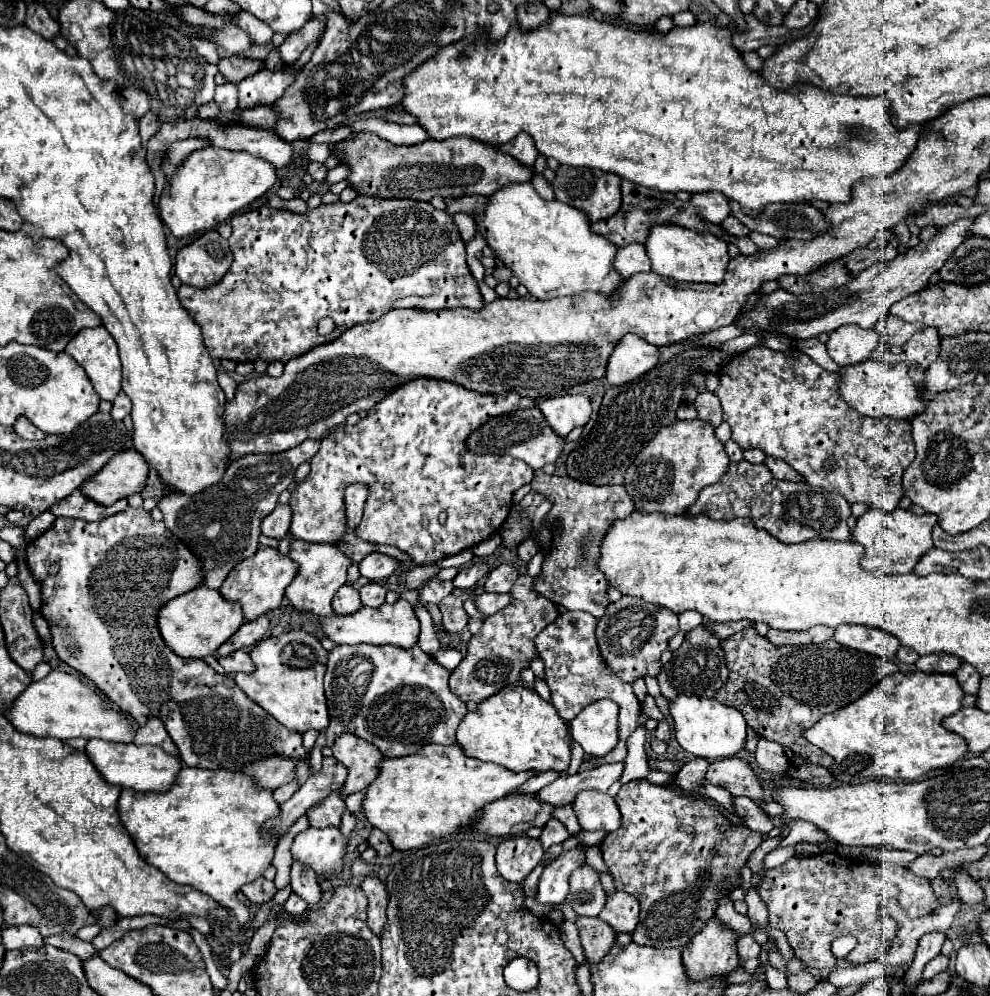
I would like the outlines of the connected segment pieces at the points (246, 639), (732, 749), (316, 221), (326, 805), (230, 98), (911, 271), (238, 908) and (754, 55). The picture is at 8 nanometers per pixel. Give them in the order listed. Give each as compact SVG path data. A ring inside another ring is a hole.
M262 615L262 617L254 619L254 621L244 623L244 625L236 631L234 637L230 637L226 643L222 643L222 645L218 647L216 655L226 657L226 655L230 655L230 653L234 653L234 651L238 651L238 649L248 649L248 647L260 643L266 633L268 633L268 617Z
M678 695L678 699L670 701L670 715L674 719L674 733L680 747L696 757L732 757L742 749L742 743L746 739L746 721L740 711L710 697Z
M368 195L356 197L350 203L318 205L304 215L262 205L260 209L234 215L230 225L232 235L228 243L234 253L234 263L226 277L206 289L190 285L178 289L178 299L200 325L204 345L212 359L230 359L236 363L264 359L268 363L286 363L316 345L330 343L352 325L376 321L392 309L416 307L422 311L444 311L468 307L478 311L484 307L478 283L466 265L464 241L460 239L452 215L434 209L426 201ZM322 317L336 321L336 329L328 337L316 331L316 323Z
M330 795L322 803L318 803L314 809L306 813L312 827L328 827L328 825L340 825L340 817L346 811L342 795Z
M224 83L216 87L216 97L220 111L232 111L238 107L238 87L236 83Z
M960 219L952 225L946 225L942 227L942 231L934 235L932 241L918 243L916 247L910 247L906 253L900 253L896 259L888 263L878 263L864 269L856 279L852 279L844 287L828 289L822 293L804 293L804 295L794 295L784 289L778 289L770 295L762 295L762 301L758 303L756 309L736 319L736 327L740 329L760 327L766 331L780 331L796 339L808 339L820 333L832 333L834 329L846 323L872 329L896 301L926 287L928 277L942 267L942 263L954 253L954 249L964 241L968 233L970 233L968 219Z
M184 767L182 775L178 775L178 783L174 791L166 793L142 793L122 789L118 799L118 811L124 827L136 839L136 847L142 859L162 873L168 875L174 883L192 885L194 889L210 895L220 905L232 909L242 929L252 921L248 907L238 901L238 891L242 885L252 883L264 875L264 871L272 865L276 835L272 831L264 833L264 823L280 815L280 805L274 801L270 789L262 789L254 785L254 779L244 775L242 771L230 769L190 769Z
M757 51L744 53L743 59L752 71L760 71L764 64L764 60L758 55Z

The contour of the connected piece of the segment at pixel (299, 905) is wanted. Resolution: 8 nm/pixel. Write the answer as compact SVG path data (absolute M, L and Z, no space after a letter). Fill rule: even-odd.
M292 893L290 895L290 899L284 903L284 909L288 911L288 913L292 913L292 915L298 915L298 913L304 913L304 909L308 907L308 903L302 899L302 897L298 897L296 893Z

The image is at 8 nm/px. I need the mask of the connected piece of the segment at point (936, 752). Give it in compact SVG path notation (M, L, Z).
M898 671L884 677L858 701L824 715L804 737L834 757L832 775L840 783L856 785L866 779L916 781L928 771L952 765L968 753L966 739L942 725L944 717L962 709L962 699L964 691L954 675Z

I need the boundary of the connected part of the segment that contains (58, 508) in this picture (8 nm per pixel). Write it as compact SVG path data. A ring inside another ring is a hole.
M74 491L74 495L62 499L62 503L54 503L54 507L50 507L50 511L54 515L60 515L60 517L76 517L76 519L84 519L84 521L102 521L106 517L112 517L112 515L124 511L126 507L128 507L126 499L120 499L118 503L114 503L110 507L102 507L100 503L94 503L92 499L82 495L82 491Z

